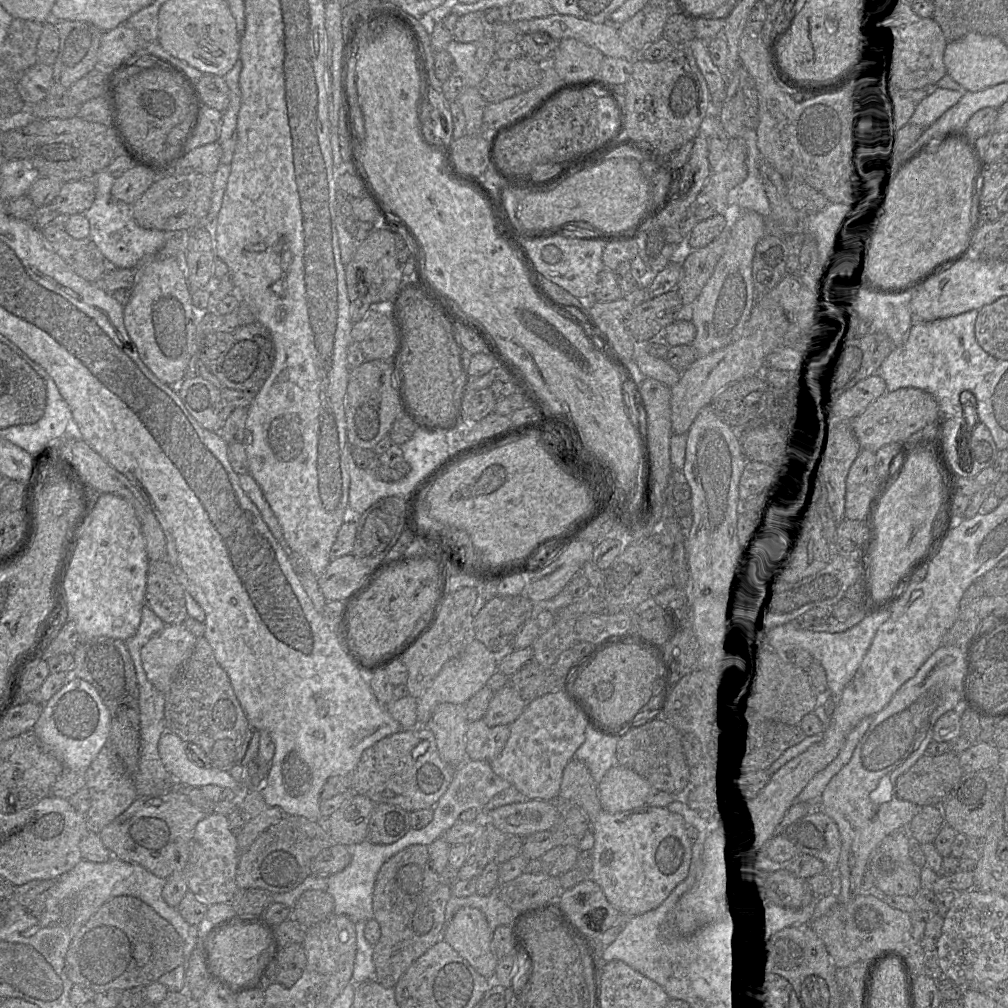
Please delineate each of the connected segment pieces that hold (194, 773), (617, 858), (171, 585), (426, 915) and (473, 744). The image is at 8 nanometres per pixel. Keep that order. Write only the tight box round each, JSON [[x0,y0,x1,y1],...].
[[158,730,239,788],[558,759,694,916],[145,545,188,624],[372,845,453,988],[466,719,509,762]]

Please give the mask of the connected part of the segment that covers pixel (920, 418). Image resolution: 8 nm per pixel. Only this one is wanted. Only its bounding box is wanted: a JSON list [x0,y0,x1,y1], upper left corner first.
[852,387,941,453]

